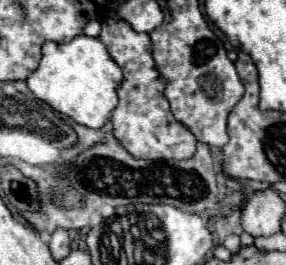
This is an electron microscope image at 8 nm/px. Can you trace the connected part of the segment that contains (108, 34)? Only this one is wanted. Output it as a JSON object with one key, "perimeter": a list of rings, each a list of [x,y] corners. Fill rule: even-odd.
{"perimeter":[[[103,18],[101,20],[101,34],[99,40],[107,46],[111,58],[119,64],[119,68],[123,70],[123,82],[119,88],[119,106],[115,108],[111,122],[113,122],[113,134],[115,138],[135,156],[135,158],[145,158],[145,160],[183,160],[183,158],[191,158],[191,154],[195,154],[195,136],[189,132],[189,128],[181,126],[171,110],[169,110],[169,102],[167,98],[163,98],[163,80],[159,78],[157,70],[155,70],[155,62],[151,58],[151,40],[149,34],[139,34],[135,30],[131,30],[131,26],[127,26],[127,22],[115,22],[113,18]]]}

